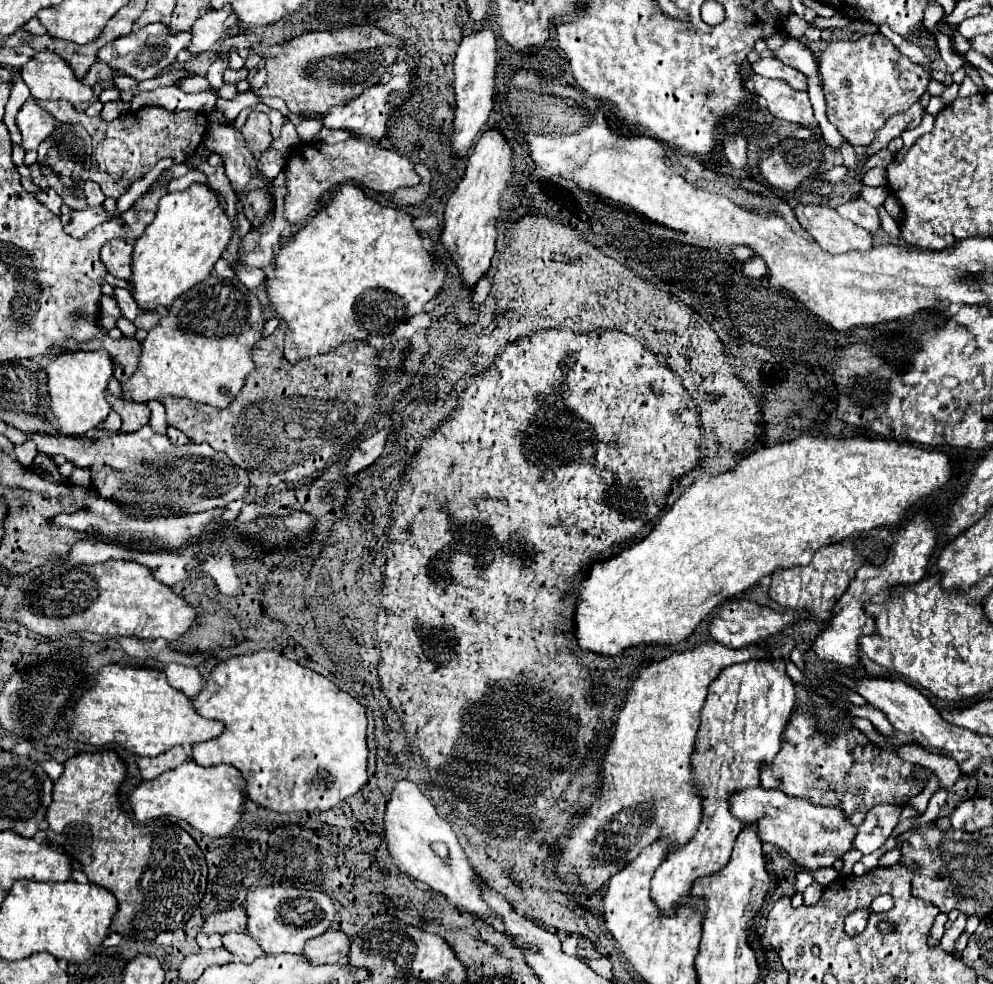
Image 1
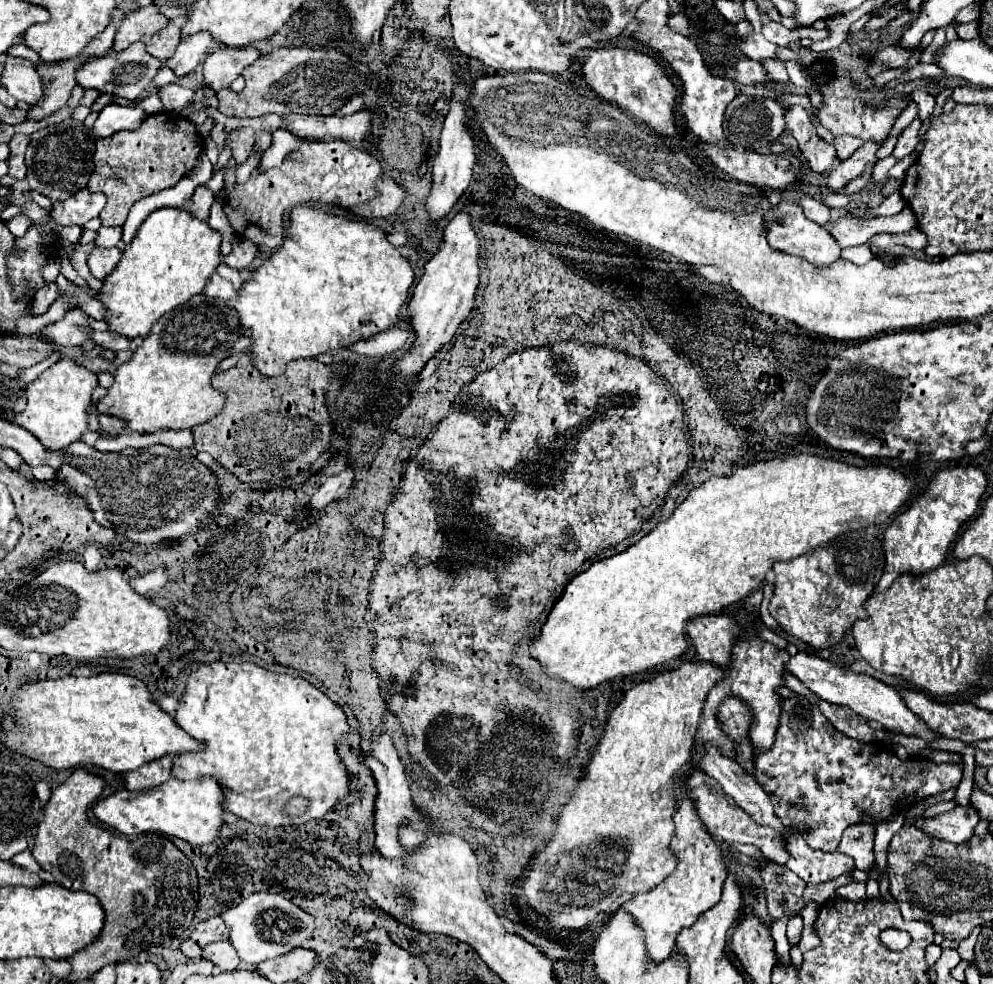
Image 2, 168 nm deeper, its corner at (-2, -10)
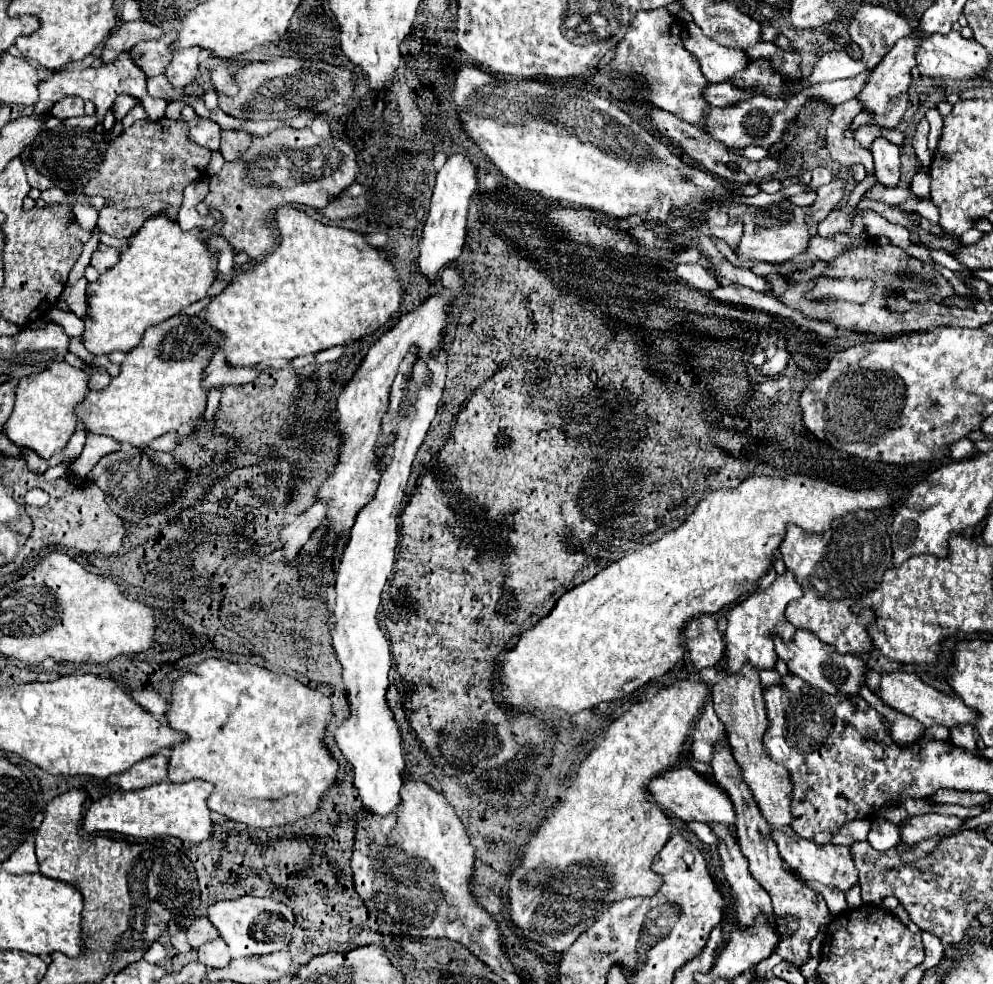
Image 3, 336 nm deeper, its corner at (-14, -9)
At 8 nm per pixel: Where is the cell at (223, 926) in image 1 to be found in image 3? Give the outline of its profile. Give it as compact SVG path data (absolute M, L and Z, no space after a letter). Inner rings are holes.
M195 917L191 925L185 929L185 935L187 935L187 943L191 945L191 949L197 949L199 945L219 937L217 929L209 923L207 917Z

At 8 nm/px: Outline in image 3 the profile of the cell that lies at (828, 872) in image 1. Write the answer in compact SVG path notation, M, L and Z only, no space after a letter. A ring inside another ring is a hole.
M691 821L691 823L687 823L687 829L689 831L693 831L705 845L709 845L711 849L717 845L717 837L715 835L711 835L711 829L707 827L707 825L703 825L703 823L695 823L695 821Z

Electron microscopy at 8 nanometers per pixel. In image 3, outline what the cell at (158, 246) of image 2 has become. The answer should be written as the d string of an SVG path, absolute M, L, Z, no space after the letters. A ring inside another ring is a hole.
M159 215L147 219L143 227L129 239L129 247L121 251L119 261L99 275L99 281L87 285L87 317L81 341L93 355L111 351L129 351L139 345L147 327L157 325L183 307L205 299L217 267L217 259L209 253L199 237L201 229L181 231L177 223Z

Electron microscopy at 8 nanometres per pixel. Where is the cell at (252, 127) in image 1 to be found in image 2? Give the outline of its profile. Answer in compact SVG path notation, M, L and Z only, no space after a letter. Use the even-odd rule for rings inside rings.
M237 128L227 136L227 142L233 146L233 158L237 164L245 162L255 146L255 132L251 128Z

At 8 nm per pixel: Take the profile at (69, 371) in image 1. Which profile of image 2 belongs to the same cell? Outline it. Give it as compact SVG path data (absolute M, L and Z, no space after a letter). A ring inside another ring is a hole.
M59 360L55 362L51 368L47 368L45 372L41 372L41 376L37 380L33 380L31 384L27 384L27 408L15 416L15 424L23 426L25 430L29 430L31 434L35 434L39 438L41 444L45 444L45 448L49 450L59 450L59 448L67 448L69 444L77 442L87 430L89 430L89 412L87 408L91 406L91 394L93 390L99 386L97 374L87 370L85 366L75 364L73 360Z

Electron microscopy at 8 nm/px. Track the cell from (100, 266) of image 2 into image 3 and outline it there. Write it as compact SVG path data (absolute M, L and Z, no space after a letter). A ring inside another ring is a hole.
M99 243L97 249L95 249L95 253L93 253L93 257L91 257L91 267L95 267L99 273L105 273L117 261L119 261L119 249Z

